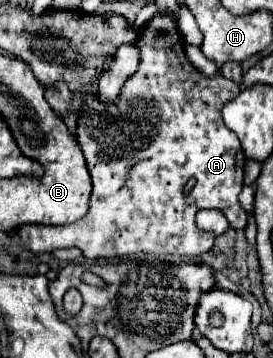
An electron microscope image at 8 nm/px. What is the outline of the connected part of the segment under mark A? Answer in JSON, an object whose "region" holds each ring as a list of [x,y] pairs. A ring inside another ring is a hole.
{"region":[[[156,16],[156,20],[152,20],[152,24],[146,28],[146,34],[138,38],[140,66],[136,74],[126,80],[120,96],[114,102],[102,104],[98,94],[84,98],[74,138],[80,144],[82,154],[86,156],[86,166],[94,186],[88,214],[68,226],[30,224],[18,228],[16,234],[22,240],[22,246],[36,254],[52,252],[56,248],[78,248],[88,260],[116,258],[138,252],[162,258],[196,258],[208,252],[216,238],[214,232],[198,230],[196,226],[198,200],[200,210],[222,210],[234,230],[242,230],[246,226],[248,216],[238,204],[246,158],[240,148],[238,136],[228,130],[222,120],[222,106],[240,94],[240,86],[232,80],[222,78],[220,74],[208,78],[200,70],[196,70],[188,62],[180,46],[180,34],[174,26],[176,24],[170,16]],[[188,178],[196,178],[196,186],[190,194],[184,194]]]}

